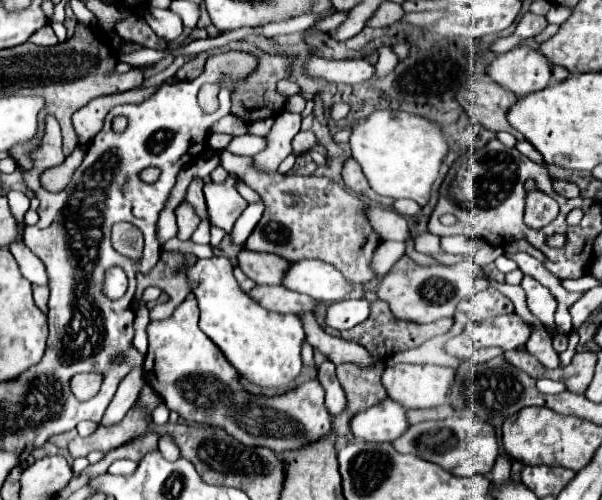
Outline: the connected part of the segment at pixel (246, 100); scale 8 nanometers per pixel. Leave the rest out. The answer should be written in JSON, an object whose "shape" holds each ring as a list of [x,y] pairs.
{"shape":[[[240,42],[240,48],[246,50],[246,52],[252,52],[258,58],[258,66],[256,66],[256,72],[254,74],[250,74],[246,80],[242,80],[240,90],[238,90],[238,96],[232,98],[232,114],[236,114],[244,122],[248,122],[248,120],[250,122],[256,122],[256,120],[262,120],[262,118],[276,116],[278,110],[282,110],[284,108],[284,102],[286,102],[286,98],[278,96],[276,82],[288,76],[288,64],[290,62],[286,58],[264,54],[262,50],[258,50],[256,46],[246,44],[246,42]]]}

